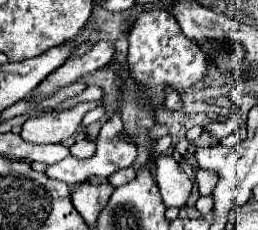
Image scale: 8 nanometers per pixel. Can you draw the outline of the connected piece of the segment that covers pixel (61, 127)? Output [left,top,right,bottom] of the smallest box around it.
[22,103,98,143]

